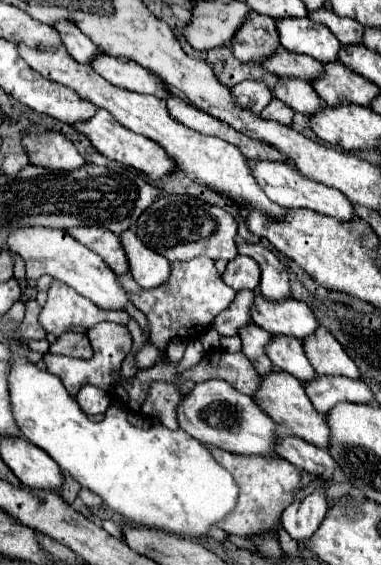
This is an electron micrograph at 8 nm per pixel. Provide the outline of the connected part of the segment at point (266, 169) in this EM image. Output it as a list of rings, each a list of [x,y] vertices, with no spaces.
[[[249,159],[247,163],[249,163],[249,169],[253,171],[253,177],[257,179],[259,187],[265,191],[265,195],[273,203],[279,203],[281,207],[289,207],[289,209],[307,207],[311,211],[335,217],[339,221],[351,221],[357,217],[353,211],[353,203],[339,189],[327,187],[323,183],[317,183],[317,181],[311,181],[309,177],[299,175],[297,167],[289,159],[287,161],[253,161],[253,159]]]

